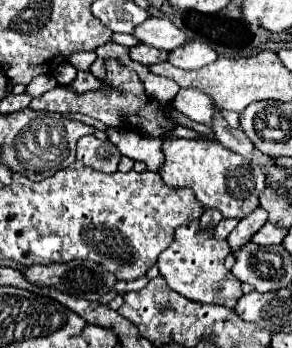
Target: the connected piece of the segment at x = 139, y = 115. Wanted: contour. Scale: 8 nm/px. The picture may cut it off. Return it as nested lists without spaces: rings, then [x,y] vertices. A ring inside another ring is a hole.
[[[107,61],[107,77],[103,79],[109,89],[101,89],[101,91],[91,91],[91,93],[73,93],[69,91],[67,87],[61,87],[57,85],[55,89],[43,93],[41,97],[35,97],[29,107],[33,111],[41,109],[41,111],[55,111],[55,113],[65,113],[65,111],[73,111],[73,113],[85,113],[85,115],[91,115],[93,119],[99,119],[103,121],[105,125],[109,127],[123,127],[124,129],[131,129],[133,132],[141,135],[147,135],[147,137],[159,137],[163,133],[167,133],[171,127],[173,127],[173,121],[169,121],[163,113],[161,113],[161,105],[153,99],[149,99],[145,95],[145,89],[139,81],[139,77],[129,71],[127,67],[121,67],[117,61]],[[123,85],[123,87],[121,87]],[[109,107],[113,107],[113,111],[109,111]],[[109,113],[113,113],[109,117]]]

